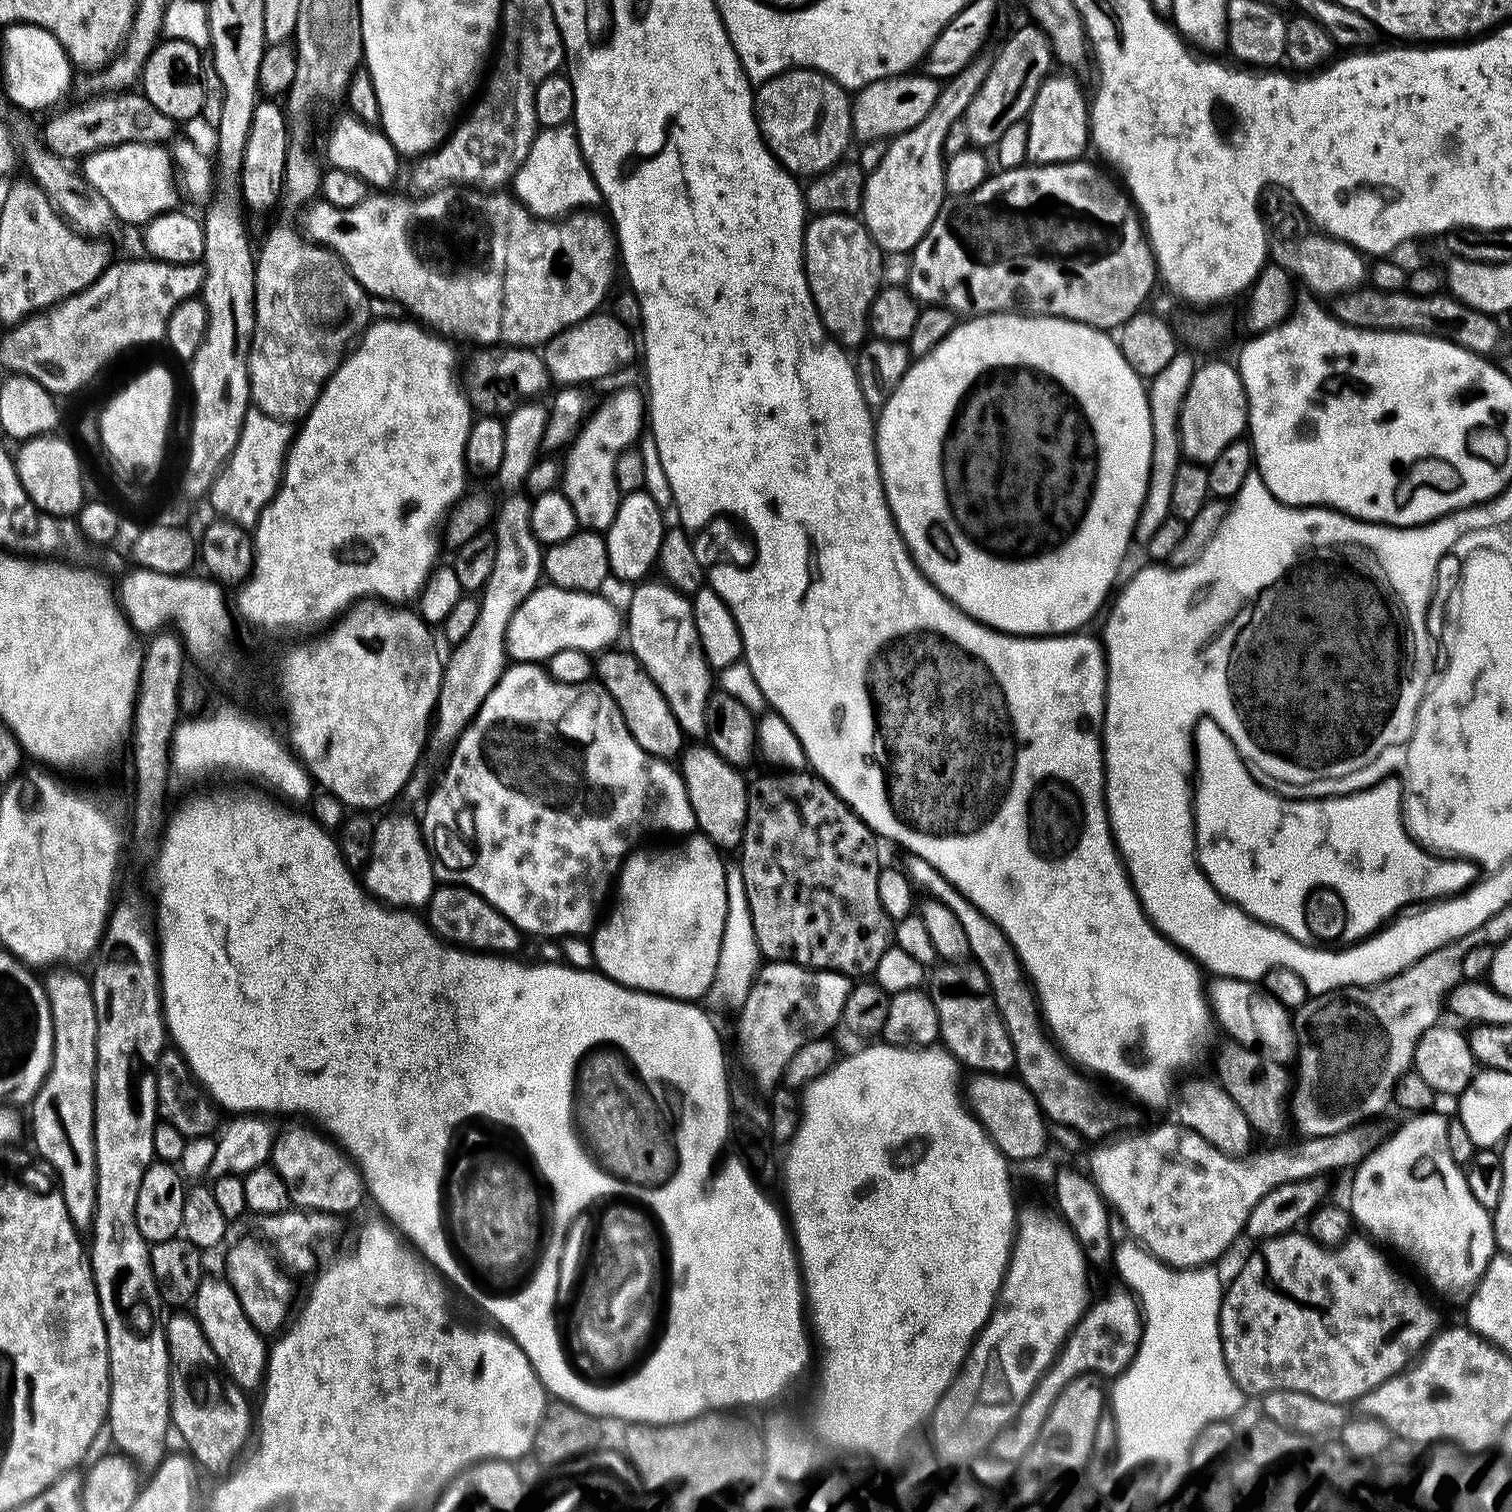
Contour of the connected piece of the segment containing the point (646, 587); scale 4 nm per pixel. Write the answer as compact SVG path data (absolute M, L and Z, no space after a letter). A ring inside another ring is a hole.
M641 581L628 600L626 610L627 647L638 658L638 662L654 678L662 698L674 710L678 726L685 737L693 741L703 741L707 734L705 710L708 696L714 691L714 672L704 656L698 630L695 629L695 618L692 613L692 601L687 595L679 592L666 583Z

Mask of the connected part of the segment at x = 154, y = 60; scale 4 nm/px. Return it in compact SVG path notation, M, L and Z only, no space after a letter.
M161 39L148 61L144 64L142 73L142 95L148 99L154 110L162 110L170 119L183 122L183 120L197 119L202 110L204 87L200 77L200 61L202 53L191 39Z

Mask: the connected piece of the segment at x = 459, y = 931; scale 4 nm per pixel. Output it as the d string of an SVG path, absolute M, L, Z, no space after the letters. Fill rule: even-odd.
M441 883L432 892L426 905L426 923L441 940L465 950L485 954L516 954L520 948L522 933L486 898L463 884Z

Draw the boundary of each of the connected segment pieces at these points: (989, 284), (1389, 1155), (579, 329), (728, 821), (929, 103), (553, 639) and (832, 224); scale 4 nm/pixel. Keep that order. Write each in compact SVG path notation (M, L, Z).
M1083 159L1071 160L1068 163L1058 164L1040 164L1029 163L1029 168L1023 168L1023 166L1017 166L1014 168L1006 168L996 173L989 175L987 180L982 182L982 186L975 188L973 192L967 192L961 196L948 196L945 199L944 205L938 210L938 214L934 218L934 222L930 226L930 230L926 230L926 234L918 242L918 246L913 248L910 253L910 259L912 259L912 265L908 268L908 281L906 281L906 287L917 301L924 306L943 306L945 308L952 309L953 313L960 314L960 312L968 312L964 314L1031 314L1034 316L1056 316L1060 320L1073 320L1079 324L1088 324L1092 328L1099 328L1101 330L1116 330L1120 325L1126 323L1130 317L1138 311L1141 311L1145 307L1144 299L1152 292L1152 287L1158 284L1158 273L1156 270L1156 259L1152 253L1152 248L1148 245L1148 238L1144 231L1144 226L1140 218L1140 213L1136 211L1127 191L1115 179L1111 180L1104 172L1099 172L1092 164L1084 164Z
M1436 1110L1421 1111L1419 1114L1413 1115L1413 1120L1408 1120L1396 1133L1389 1135L1383 1144L1375 1149L1363 1161L1356 1166L1351 1173L1352 1176L1352 1204L1350 1203L1350 1215L1357 1225L1368 1228L1367 1235L1372 1238L1376 1236L1384 1236L1384 1240L1388 1244L1393 1244L1400 1252L1408 1252L1408 1256L1428 1275L1428 1280L1440 1292L1464 1292L1476 1287L1480 1283L1482 1274L1486 1270L1486 1266L1497 1255L1496 1239L1494 1238L1494 1226L1492 1225L1492 1213L1489 1209L1482 1206L1482 1202L1478 1202L1478 1198L1474 1198L1474 1194L1470 1194L1470 1186L1465 1169L1454 1162L1454 1158L1450 1154L1450 1146L1446 1142L1446 1134L1448 1133L1449 1117L1439 1116Z
M597 310L582 322L562 330L550 338L539 349L542 362L549 377L560 386L584 386L587 380L600 380L612 376L619 368L624 368L638 356L638 340L633 329L627 328L618 318L607 311Z
M709 746L692 747L696 748L690 749L691 747L689 747L679 757L678 771L684 777L686 794L690 798L690 806L694 810L696 828L718 849L739 849L740 843L744 841L748 784L740 777L741 769L729 764L715 749Z
M901 74L898 76L887 76L878 82L870 82L865 88L859 89L852 96L852 134L857 141L867 142L870 140L883 140L893 136L901 136L906 130L918 126L926 114L930 114L934 102L938 102L938 96L942 87L941 81L932 76L923 74Z
M545 583L537 586L531 594L518 606L510 618L506 630L505 646L507 655L516 662L547 662L561 650L578 650L589 654L599 654L611 649L624 630L624 618L617 608L596 592L571 592L565 588L557 588L555 584Z
M816 214L807 221L804 230L804 273L810 294L824 329L845 349L852 350L863 345L869 335L868 315L876 293L882 287L883 259L885 257L873 242L863 219L842 214Z

